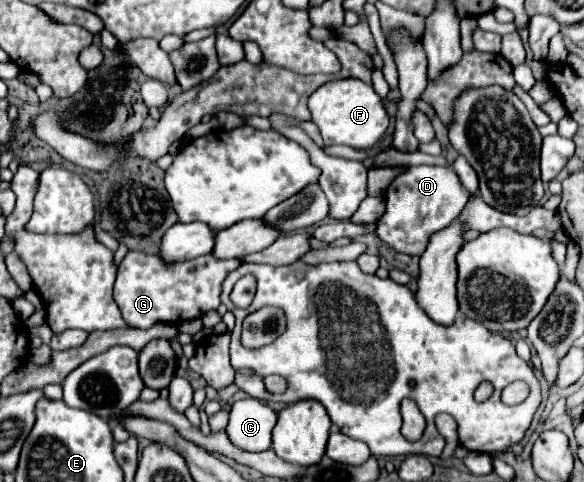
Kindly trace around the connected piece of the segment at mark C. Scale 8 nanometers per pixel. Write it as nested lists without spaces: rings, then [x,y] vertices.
[[[255,398],[233,404],[227,434],[235,446],[247,452],[263,452],[271,448],[271,430],[277,424],[277,412]]]

